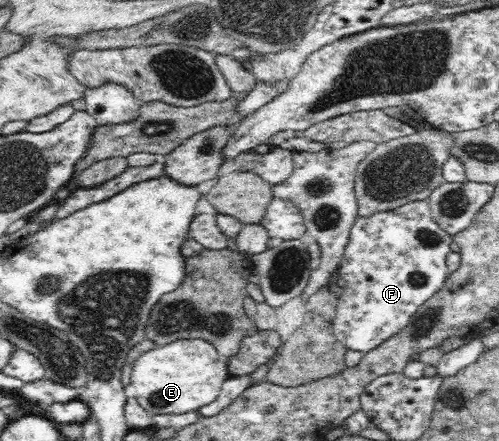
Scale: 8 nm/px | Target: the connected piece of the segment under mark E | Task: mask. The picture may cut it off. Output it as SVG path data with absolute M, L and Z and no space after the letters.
M203 339L173 341L165 347L147 351L135 360L130 375L135 399L153 415L179 415L209 405L217 399L223 381L231 377L228 362L219 361L213 344Z

